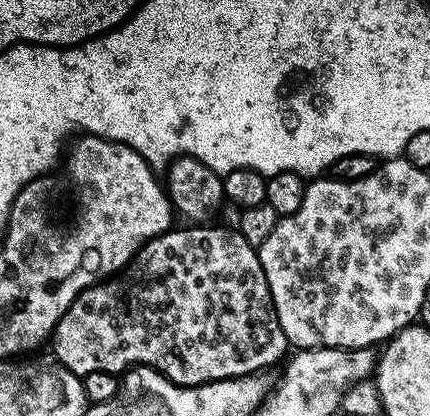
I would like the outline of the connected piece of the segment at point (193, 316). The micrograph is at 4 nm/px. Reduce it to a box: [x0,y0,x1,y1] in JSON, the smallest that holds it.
[50,224,290,386]

